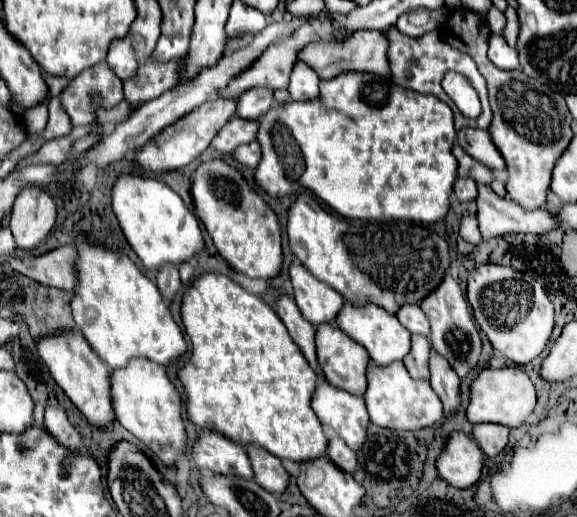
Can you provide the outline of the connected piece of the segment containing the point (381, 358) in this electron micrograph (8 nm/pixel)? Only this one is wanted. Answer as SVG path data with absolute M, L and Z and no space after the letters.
M344 301L340 315L336 315L336 325L348 337L360 343L376 365L390 365L392 361L400 361L410 351L410 333L406 331L406 327L402 327L396 315L388 315L388 311L384 311L382 307L376 307L374 303L364 303L364 307L356 307L354 303Z

